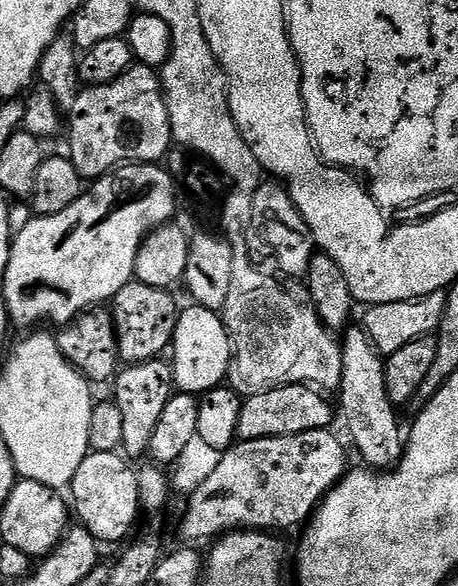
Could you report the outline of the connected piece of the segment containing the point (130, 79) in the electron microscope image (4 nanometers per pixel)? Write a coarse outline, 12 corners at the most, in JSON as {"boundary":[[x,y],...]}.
{"boundary":[[151,69],[84,86],[69,158],[94,181],[173,147]]}

